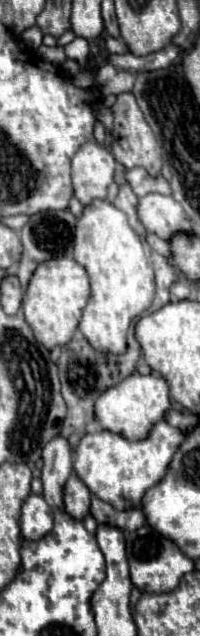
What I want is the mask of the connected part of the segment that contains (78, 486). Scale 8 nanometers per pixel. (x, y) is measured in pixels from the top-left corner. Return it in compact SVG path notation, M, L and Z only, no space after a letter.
M72 473L66 481L66 487L64 487L64 507L66 507L66 511L74 519L82 521L90 513L90 497L92 497L92 493L86 487L86 483L76 473Z

